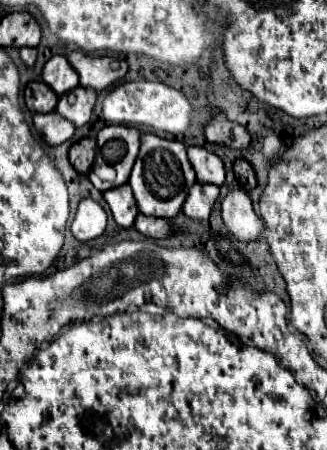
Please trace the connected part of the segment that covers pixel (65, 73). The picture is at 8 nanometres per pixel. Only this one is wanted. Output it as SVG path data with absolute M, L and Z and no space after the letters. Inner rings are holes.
M54 55L42 69L42 81L50 85L56 95L64 95L68 89L74 89L78 85L78 73L72 69L64 55Z

